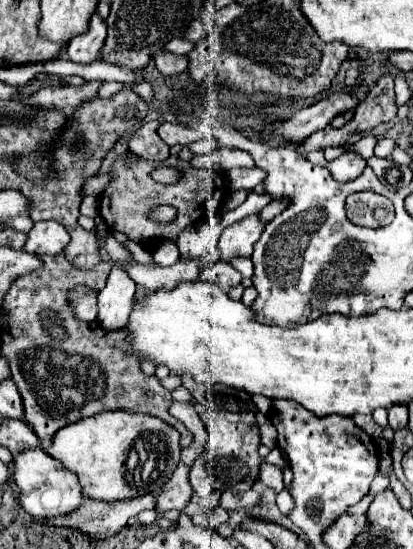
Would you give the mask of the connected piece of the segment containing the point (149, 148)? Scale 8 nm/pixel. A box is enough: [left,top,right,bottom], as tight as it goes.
[130,121,170,161]

